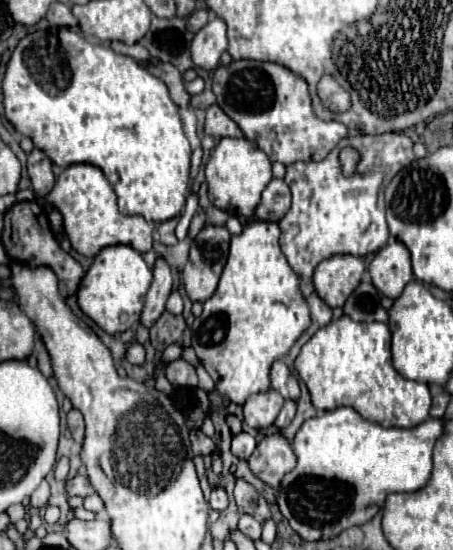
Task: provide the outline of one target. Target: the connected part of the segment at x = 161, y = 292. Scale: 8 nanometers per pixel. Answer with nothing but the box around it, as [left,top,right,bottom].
[142,257,172,327]

